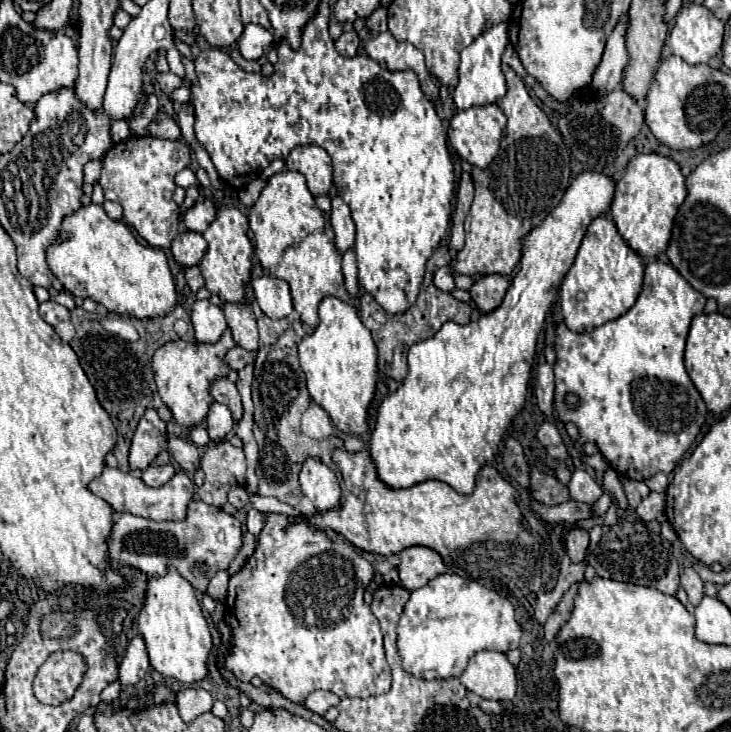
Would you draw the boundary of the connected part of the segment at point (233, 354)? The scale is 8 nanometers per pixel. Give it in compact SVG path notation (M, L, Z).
M233 347L231 351L227 351L225 355L225 363L229 365L229 369L235 369L235 371L241 371L247 363L253 361L253 353L245 351L243 347Z

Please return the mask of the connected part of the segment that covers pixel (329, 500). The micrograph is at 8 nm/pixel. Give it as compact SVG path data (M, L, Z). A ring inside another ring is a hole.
M307 457L303 461L299 473L299 485L303 495L311 499L315 509L327 511L339 505L339 497L341 497L339 481L335 473L317 457Z

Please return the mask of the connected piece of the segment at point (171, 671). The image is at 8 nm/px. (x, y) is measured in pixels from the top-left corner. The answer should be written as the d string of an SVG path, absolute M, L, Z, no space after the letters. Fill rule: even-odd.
M173 565L167 567L163 577L151 577L147 581L145 603L137 619L137 629L145 641L151 667L163 677L173 677L181 683L195 683L207 675L205 661L211 651L207 621L201 613L195 589Z

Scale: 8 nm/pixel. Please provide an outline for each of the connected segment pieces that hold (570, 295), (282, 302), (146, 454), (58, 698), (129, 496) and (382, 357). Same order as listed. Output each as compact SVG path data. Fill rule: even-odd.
M607 215L593 219L587 229L587 237L579 247L575 263L561 283L559 297L565 325L571 331L585 333L625 315L639 297L644 269L642 258L623 241L615 223Z
M261 275L251 281L255 299L261 311L271 319L283 319L291 315L293 303L289 295L289 285L283 279L275 279L269 275Z
M147 409L135 429L129 447L129 469L131 471L147 469L163 449L165 437L167 437L165 423L159 419L155 409Z
M59 651L49 655L37 671L33 683L35 697L47 705L71 701L83 681L85 671L87 663L81 653Z
M105 467L103 473L99 477L95 477L87 487L95 495L99 495L103 501L107 501L113 507L113 511L117 511L117 513L133 513L137 517L145 517L145 519L153 519L153 521L167 521L167 519L179 521L187 513L187 505L193 499L195 485L185 473L177 473L163 487L151 489L151 487L143 485L141 477L137 477L137 475L131 475L131 473L113 469L113 467Z
M427 265L415 305L411 305L403 313L395 313L395 315L387 313L369 293L363 293L359 299L359 317L361 317L363 325L371 331L377 351L379 351L377 367L381 373L385 373L387 377L393 377L395 381L403 381L407 377L407 369L409 369L407 367L407 351L413 343L433 337L441 329L441 325L447 321L467 325L471 321L471 311L473 311L471 305L457 301L451 293L443 293L433 285L433 269L429 269L429 265Z

